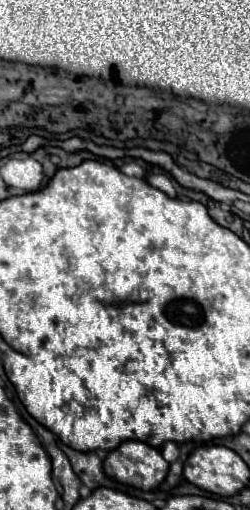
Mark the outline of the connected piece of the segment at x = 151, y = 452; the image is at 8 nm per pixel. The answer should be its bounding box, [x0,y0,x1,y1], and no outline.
[103,440,169,492]

